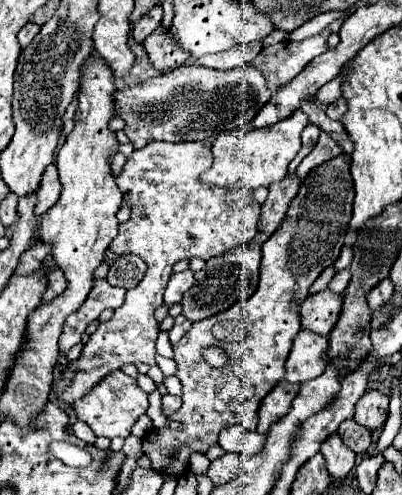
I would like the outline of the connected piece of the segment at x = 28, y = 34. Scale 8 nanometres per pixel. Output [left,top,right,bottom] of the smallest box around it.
[18,23,40,47]

